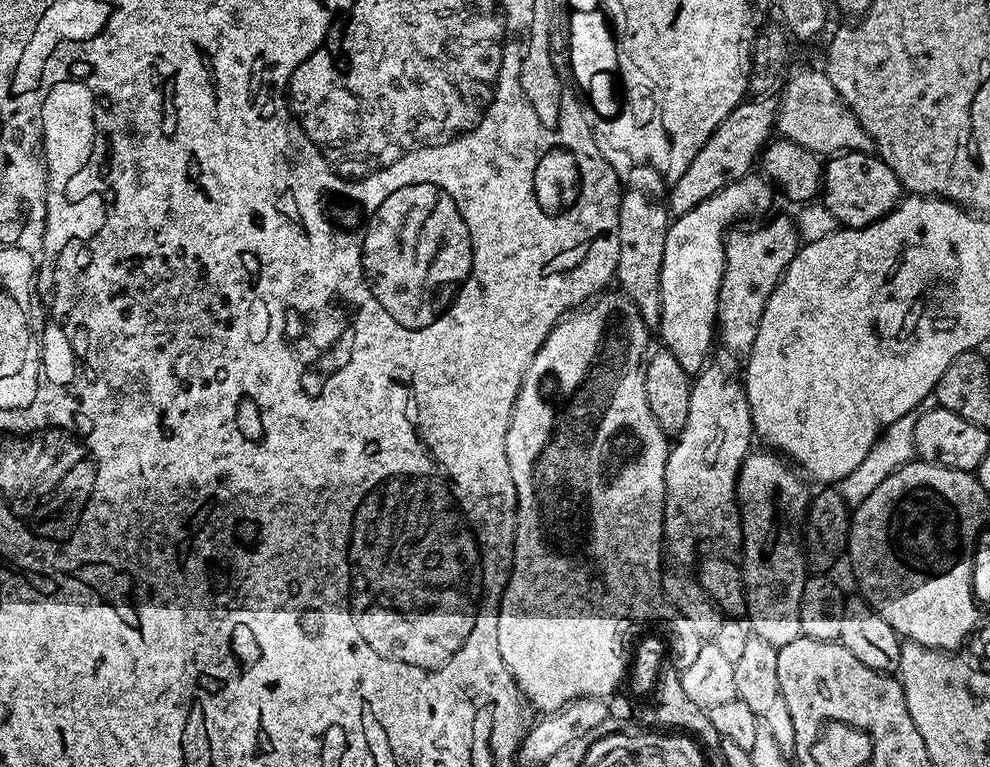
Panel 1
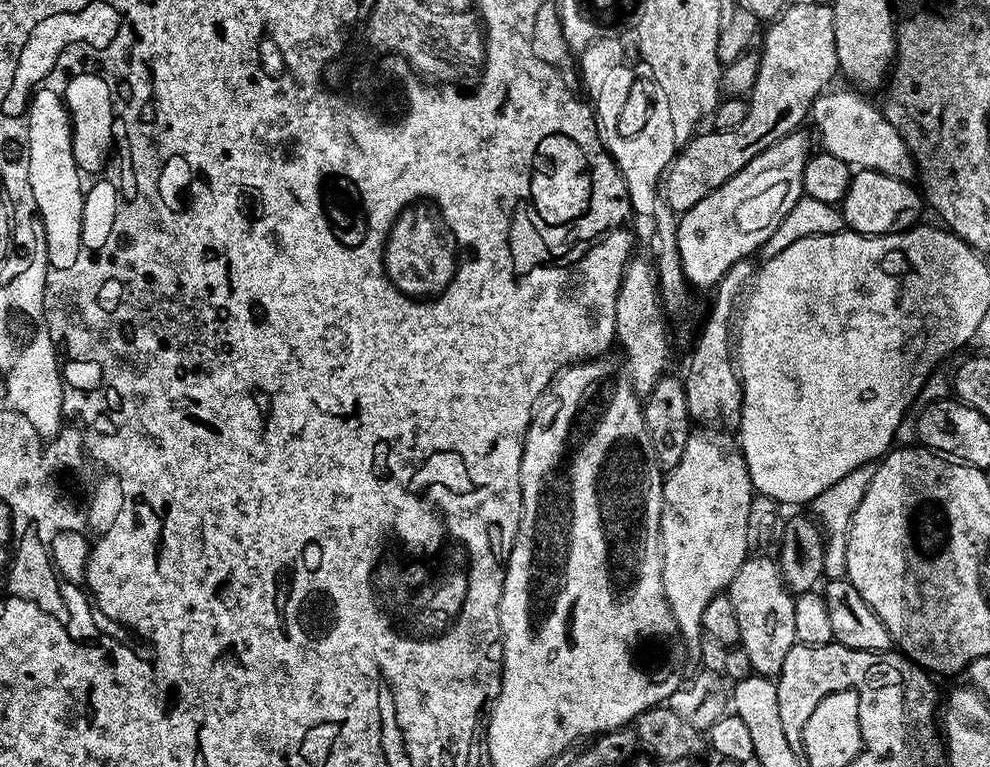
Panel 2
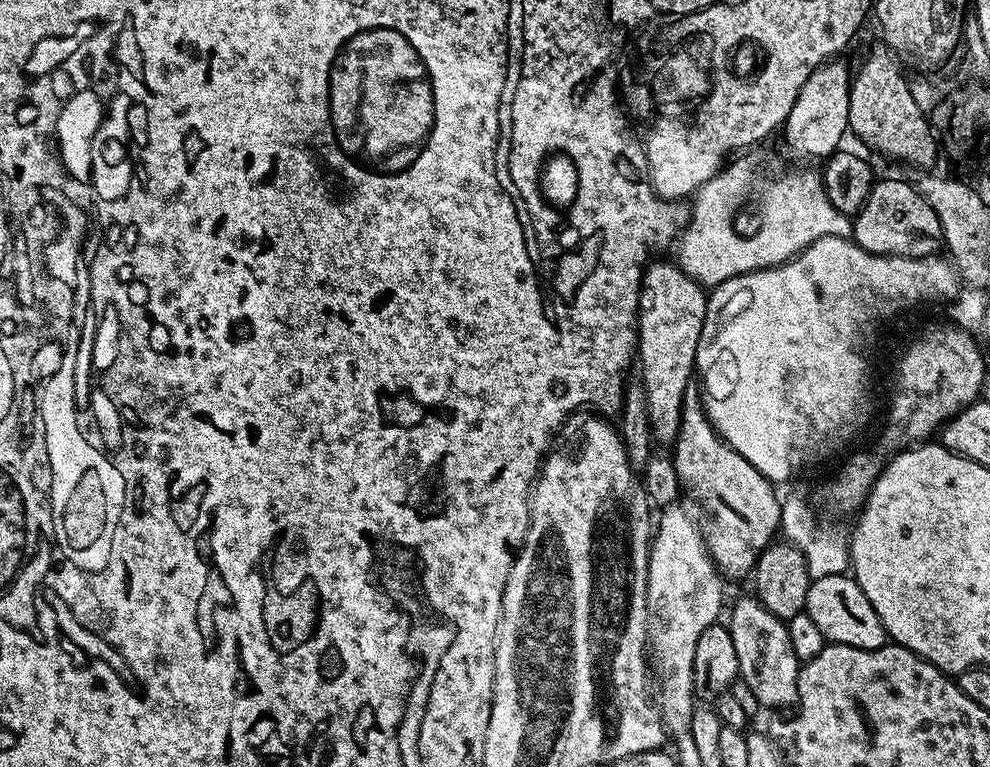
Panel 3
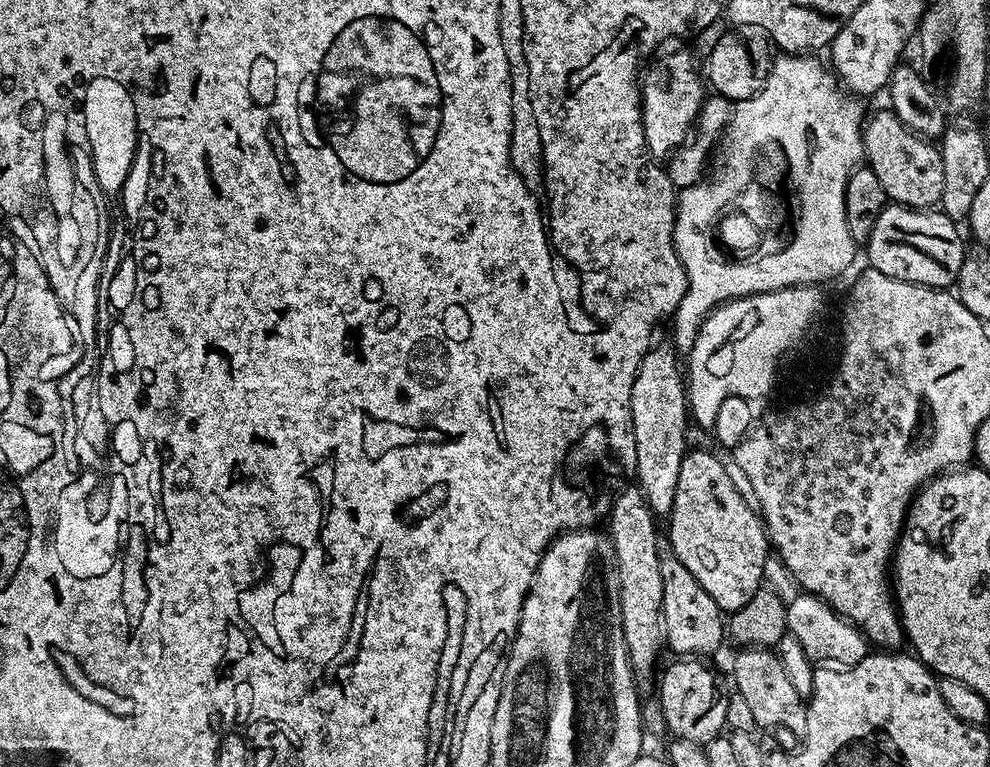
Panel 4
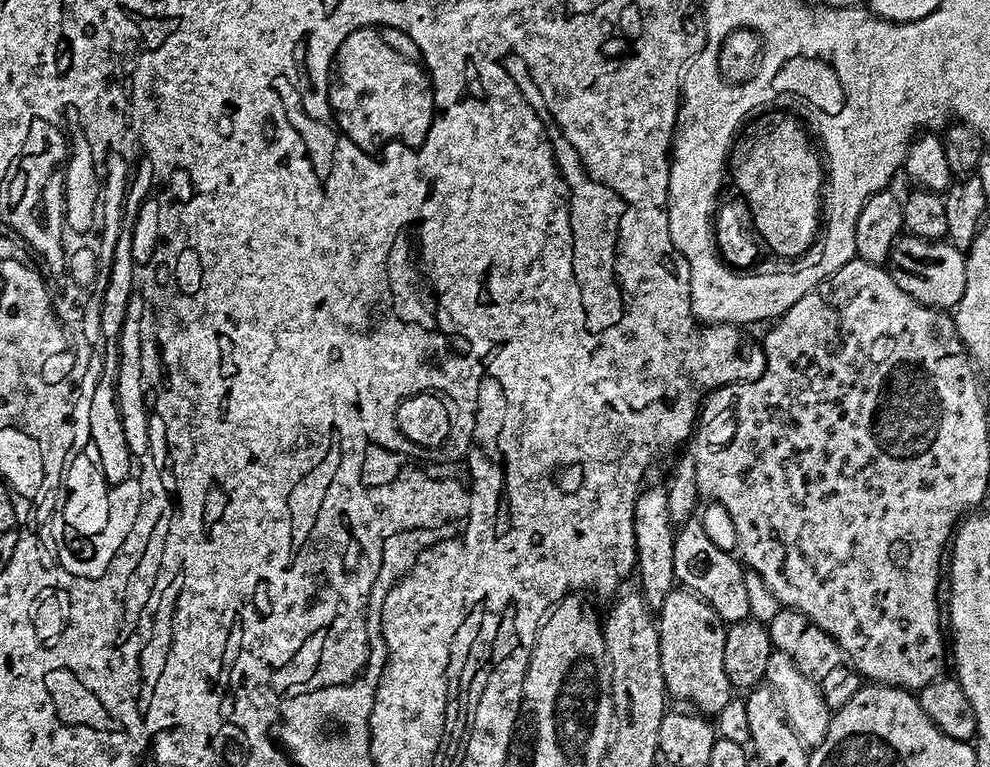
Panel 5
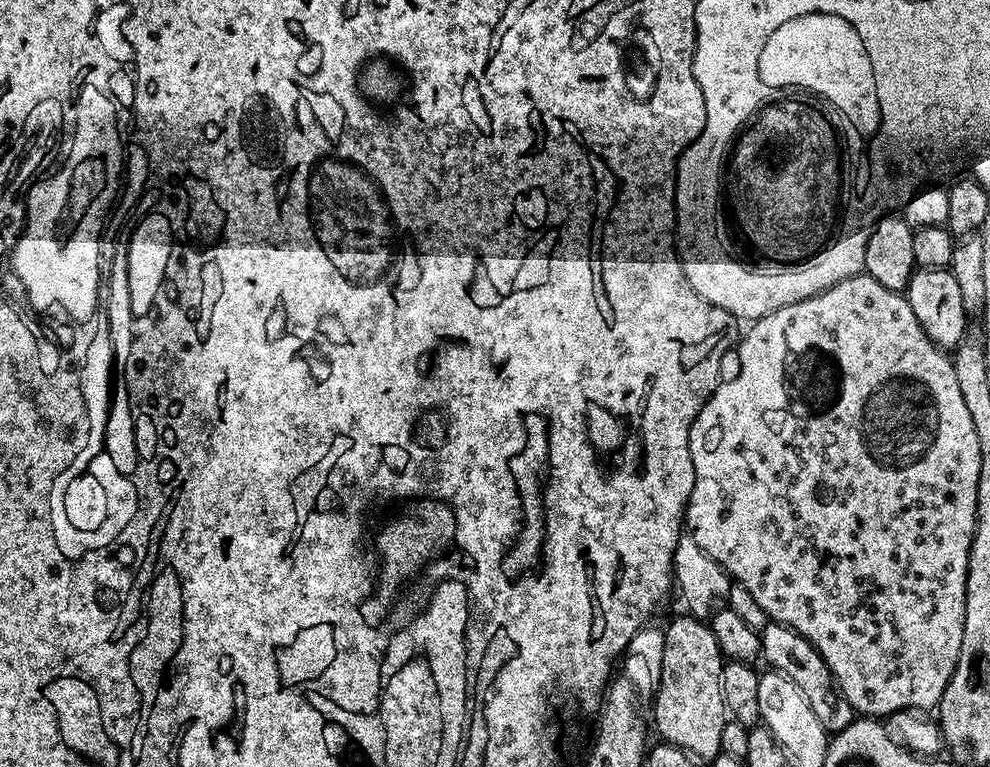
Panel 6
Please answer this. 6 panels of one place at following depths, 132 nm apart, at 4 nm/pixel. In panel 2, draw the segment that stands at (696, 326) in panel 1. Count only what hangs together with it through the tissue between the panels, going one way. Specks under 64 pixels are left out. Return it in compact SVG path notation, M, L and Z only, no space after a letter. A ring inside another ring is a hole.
M804 130L791 132L766 146L734 178L682 213L677 219L678 254L685 278L693 289L715 289L734 262L747 260L753 255L751 252L759 253L763 249L774 230L782 226L786 214L804 196L802 174L809 155Z

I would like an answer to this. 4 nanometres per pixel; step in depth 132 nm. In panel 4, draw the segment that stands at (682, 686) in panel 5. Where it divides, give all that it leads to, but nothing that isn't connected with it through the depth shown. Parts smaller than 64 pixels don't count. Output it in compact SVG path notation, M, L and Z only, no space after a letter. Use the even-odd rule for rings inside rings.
M658 534L655 542L663 582L661 621L667 647L669 644L680 656L707 656L706 654L719 648L722 638L725 639L724 613L714 602L714 598L710 597L710 594L706 593L701 584L690 574L690 570L678 560L668 536Z

